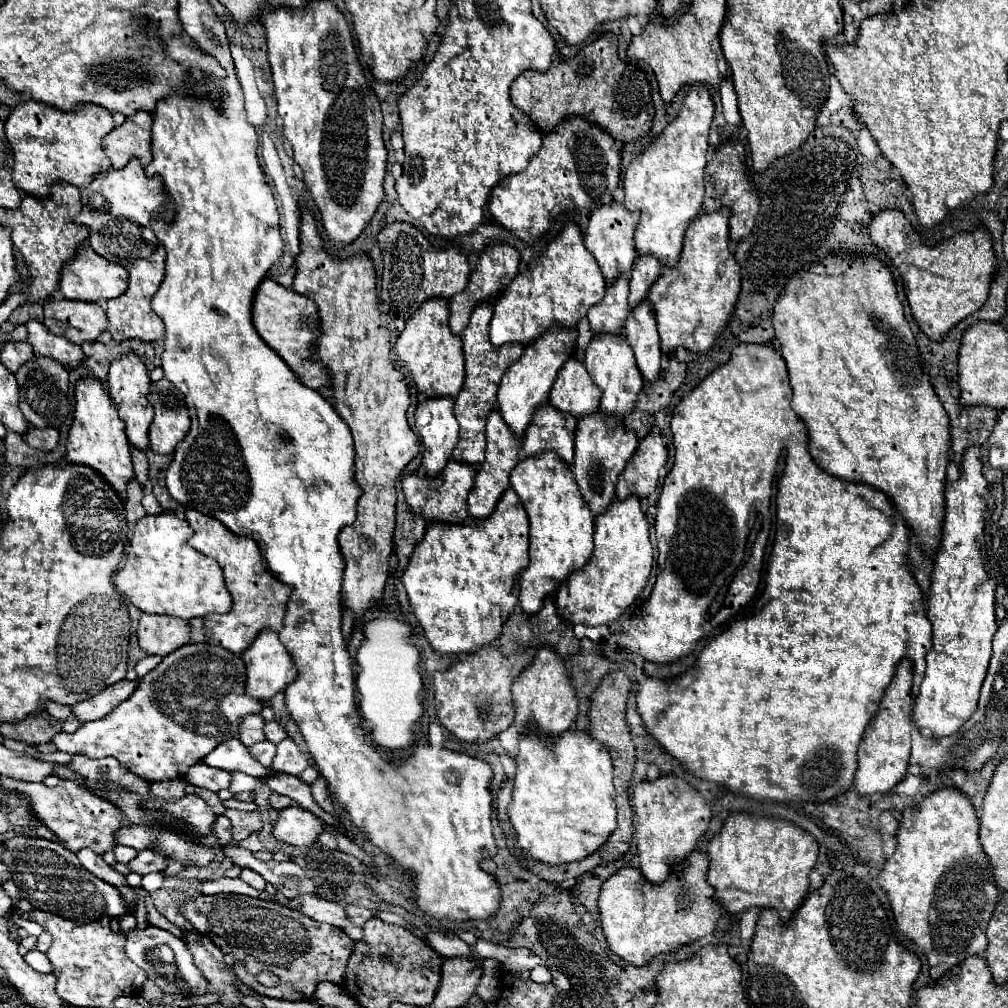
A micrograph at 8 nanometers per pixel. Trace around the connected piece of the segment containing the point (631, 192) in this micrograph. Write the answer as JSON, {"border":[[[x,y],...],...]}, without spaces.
{"border":[[[702,84],[690,86],[676,120],[668,124],[668,128],[650,148],[632,160],[624,174],[624,206],[640,212],[640,222],[634,236],[636,252],[640,256],[654,256],[666,268],[674,268],[678,264],[684,234],[690,222],[702,210],[708,128],[712,116],[714,102],[708,88]]]}

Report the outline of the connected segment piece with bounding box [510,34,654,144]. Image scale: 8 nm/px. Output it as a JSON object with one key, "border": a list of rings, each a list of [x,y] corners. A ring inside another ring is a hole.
{"border":[[[604,34],[568,62],[556,62],[542,74],[524,72],[510,88],[512,104],[524,110],[542,134],[556,130],[570,116],[580,116],[622,144],[648,136],[654,118],[648,78],[638,66],[620,60],[616,46],[616,36]]]}

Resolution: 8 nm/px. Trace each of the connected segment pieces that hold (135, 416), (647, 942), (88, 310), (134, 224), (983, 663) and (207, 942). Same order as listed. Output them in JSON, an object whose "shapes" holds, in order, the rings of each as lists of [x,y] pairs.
{"shapes":[[[[128,352],[120,358],[116,358],[110,364],[110,372],[108,372],[108,388],[110,388],[110,396],[118,408],[118,416],[124,420],[126,424],[126,436],[130,440],[132,446],[136,448],[146,448],[148,446],[148,426],[152,422],[152,404],[148,404],[148,390],[150,390],[150,376],[148,376],[148,368],[142,362],[142,358],[136,352]]],[[[694,850],[688,862],[674,866],[672,876],[660,886],[646,882],[638,868],[622,868],[602,884],[598,898],[600,922],[608,948],[634,966],[646,966],[660,954],[670,954],[682,946],[710,934],[722,916],[722,906],[712,900],[714,890],[706,882],[708,856]]],[[[48,298],[44,302],[44,324],[58,336],[82,344],[94,342],[108,328],[106,310],[98,302],[76,302]]],[[[132,158],[124,168],[120,170],[108,170],[102,174],[96,174],[96,178],[88,184],[88,188],[80,194],[82,196],[82,210],[76,216],[76,222],[88,224],[90,236],[88,246],[104,256],[106,260],[120,264],[124,268],[130,268],[134,260],[148,258],[156,246],[158,240],[154,238],[154,232],[150,228],[150,220],[154,214],[172,216],[172,202],[168,202],[162,182],[158,176],[146,176],[142,164],[138,158]]],[[[968,448],[962,462],[962,476],[954,484],[946,484],[946,516],[942,528],[942,544],[934,560],[932,570],[932,586],[928,598],[928,620],[932,622],[934,646],[926,654],[926,674],[920,684],[920,694],[914,704],[914,724],[924,736],[940,738],[954,734],[976,710],[980,688],[990,664],[992,656],[992,636],[996,632],[996,618],[994,618],[994,588],[996,582],[984,570],[984,562],[980,558],[980,538],[984,536],[986,518],[992,516],[994,500],[988,492],[988,482],[982,476],[982,462],[980,450]]],[[[186,932],[186,942],[188,948],[192,950],[196,966],[204,972],[204,976],[210,982],[210,992],[222,994],[222,1004],[224,1006],[238,1006],[240,998],[236,996],[236,976],[232,974],[232,968],[224,964],[224,954],[220,948],[208,938],[200,934],[190,934]]]]}

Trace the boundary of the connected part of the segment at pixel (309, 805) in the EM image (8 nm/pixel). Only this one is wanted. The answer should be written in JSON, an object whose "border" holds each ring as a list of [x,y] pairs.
{"border":[[[272,772],[268,778],[262,778],[262,782],[276,794],[284,794],[288,798],[292,798],[298,806],[302,806],[304,810],[312,812],[314,816],[322,818],[326,824],[336,824],[334,818],[330,814],[326,814],[324,810],[320,810],[320,806],[314,802],[312,794],[310,794],[310,786],[304,784],[300,778],[296,776],[288,776],[282,772]]]}

